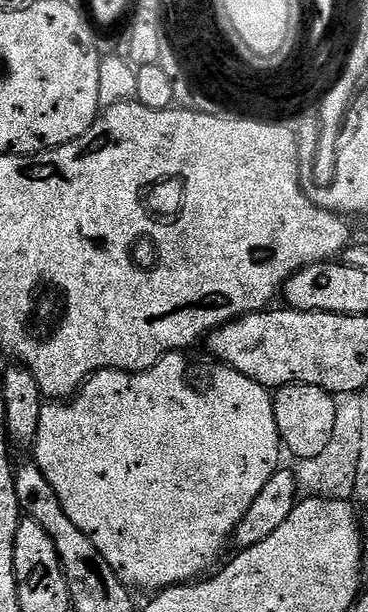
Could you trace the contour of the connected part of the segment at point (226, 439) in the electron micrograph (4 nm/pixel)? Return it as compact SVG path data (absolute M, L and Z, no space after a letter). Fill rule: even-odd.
M175 351L166 354L157 365L143 369L141 373L123 373L121 369L102 369L87 377L82 387L73 394L72 399L41 406L38 430L32 444L33 464L37 465L52 491L56 493L56 499L64 507L64 515L68 515L74 526L92 542L105 568L127 586L139 585L142 589L150 589L149 591L169 589L172 585L189 583L209 574L219 564L218 552L221 551L222 544L233 534L235 526L246 514L246 509L254 502L256 495L264 491L264 483L268 483L268 479L272 479L272 475L280 468L278 462L280 438L274 418L274 399L271 390L248 379L235 369L222 367L219 368L219 373L211 375L210 390L206 394L197 393L186 382L186 365L182 362L182 357L181 352Z

